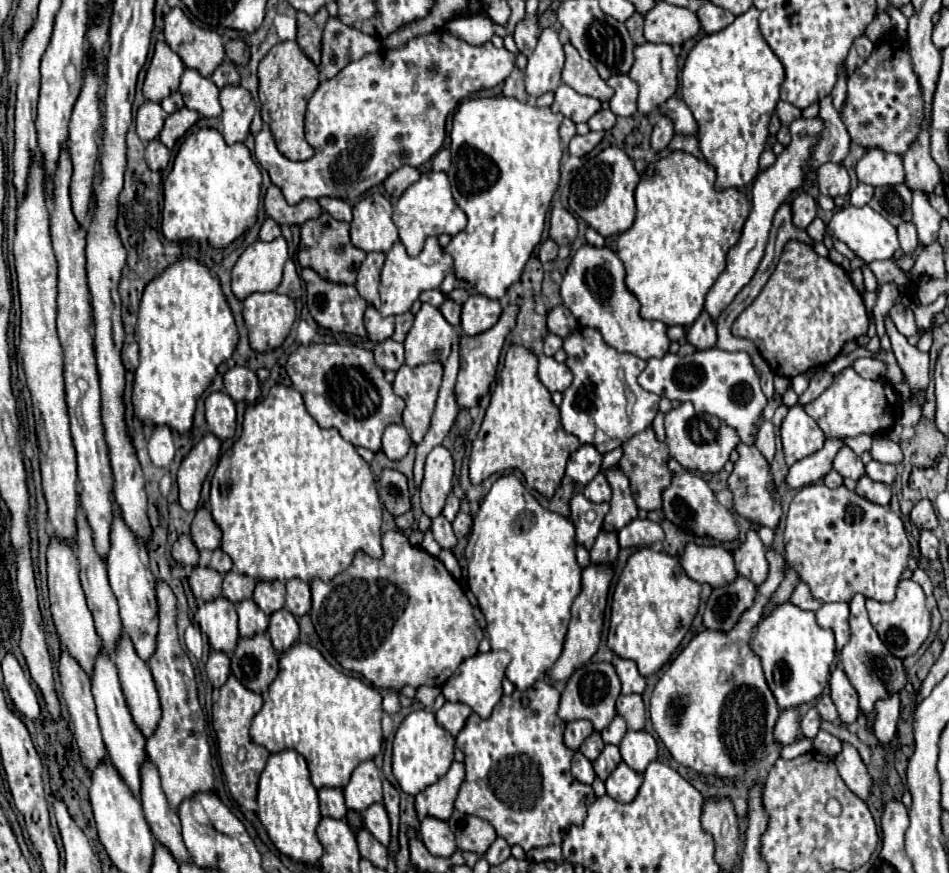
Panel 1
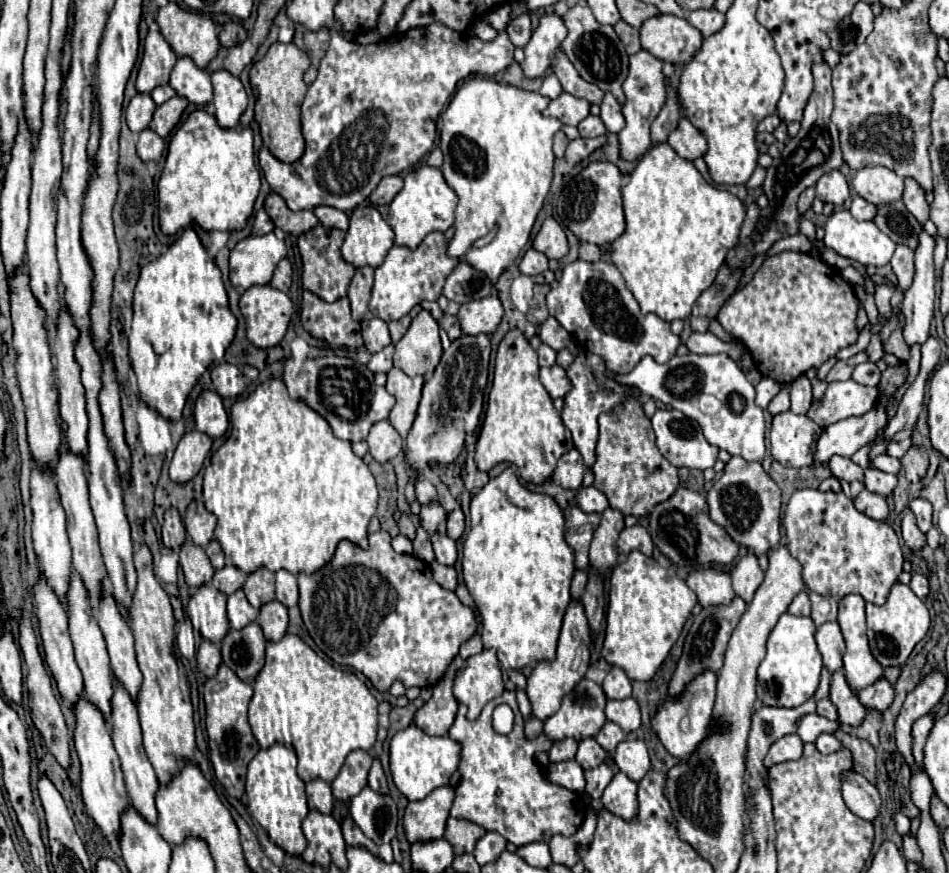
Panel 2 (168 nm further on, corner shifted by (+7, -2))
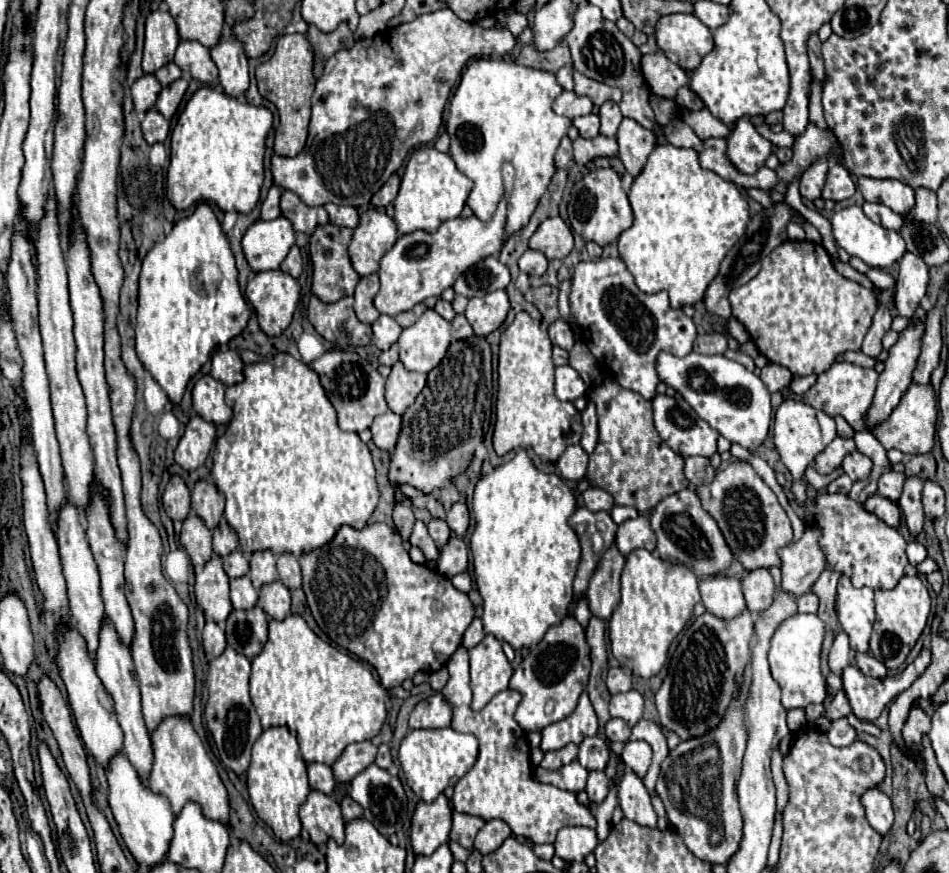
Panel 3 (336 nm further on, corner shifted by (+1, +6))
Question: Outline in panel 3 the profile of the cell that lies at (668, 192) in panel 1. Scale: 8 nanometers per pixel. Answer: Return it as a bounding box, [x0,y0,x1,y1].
[619,145,749,309]

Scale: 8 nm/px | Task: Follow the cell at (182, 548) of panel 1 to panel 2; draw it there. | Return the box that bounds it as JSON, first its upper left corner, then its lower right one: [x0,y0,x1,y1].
[163,509,185,549]

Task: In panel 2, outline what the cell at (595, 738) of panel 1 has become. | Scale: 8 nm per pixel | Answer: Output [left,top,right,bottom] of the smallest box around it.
[575,737,607,769]

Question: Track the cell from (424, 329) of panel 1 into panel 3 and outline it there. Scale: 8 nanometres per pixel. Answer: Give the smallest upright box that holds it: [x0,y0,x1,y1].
[397,309,451,373]

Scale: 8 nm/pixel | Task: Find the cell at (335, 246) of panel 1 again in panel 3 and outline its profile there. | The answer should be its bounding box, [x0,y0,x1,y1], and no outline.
[309,225,359,303]

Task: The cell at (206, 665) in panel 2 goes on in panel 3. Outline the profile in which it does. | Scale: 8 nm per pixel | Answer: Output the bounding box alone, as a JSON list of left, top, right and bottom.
[203,621,225,659]

